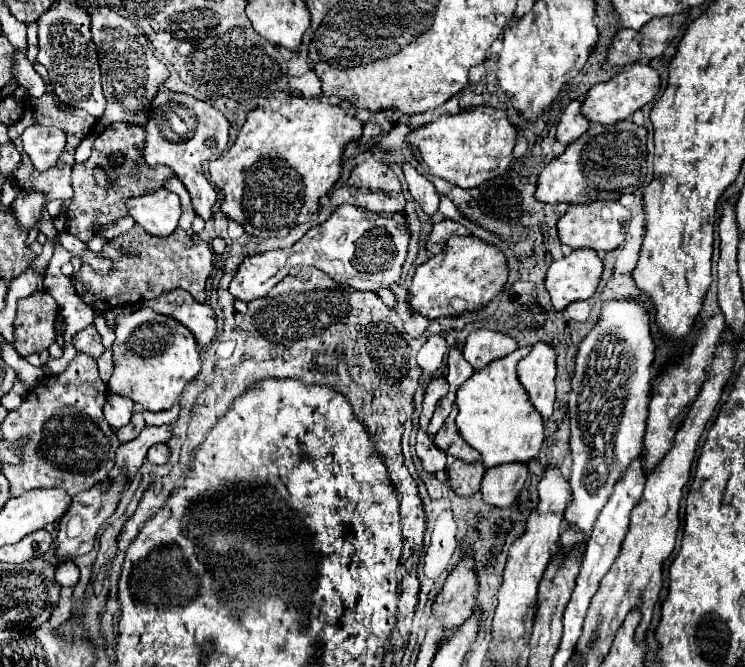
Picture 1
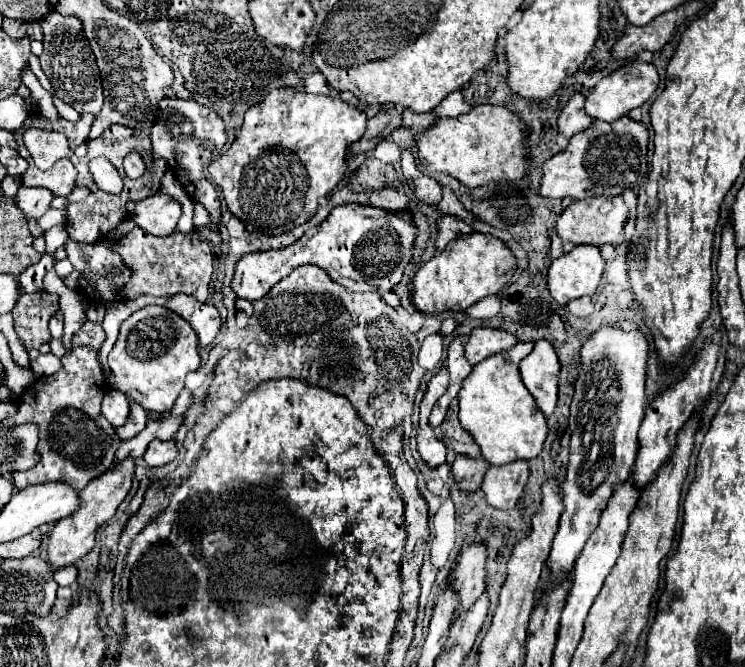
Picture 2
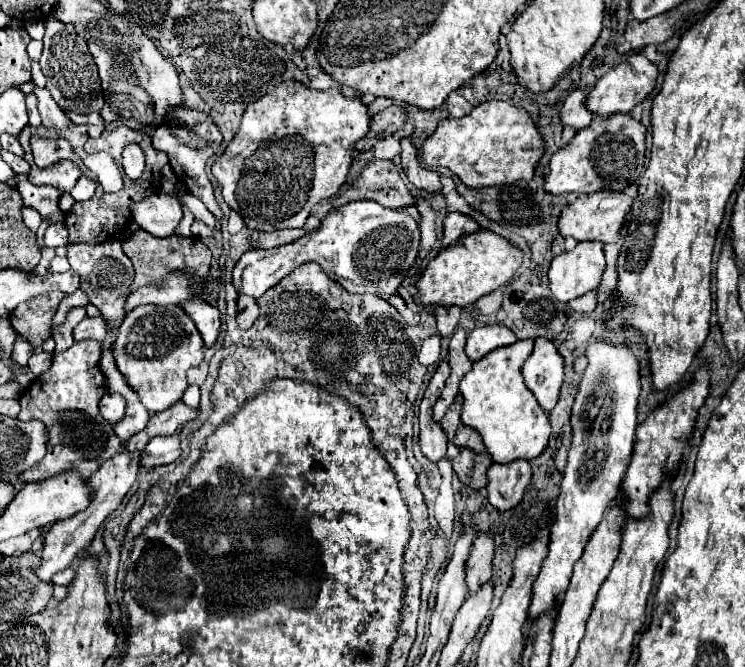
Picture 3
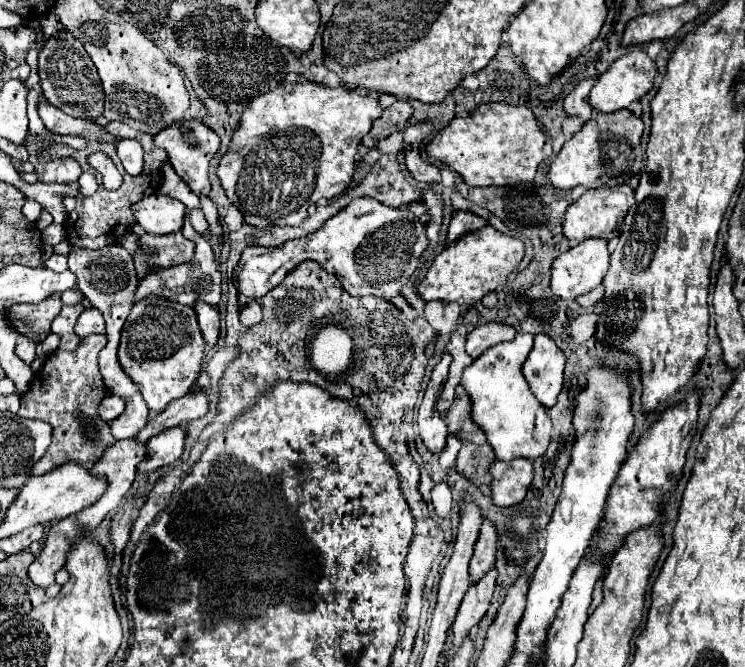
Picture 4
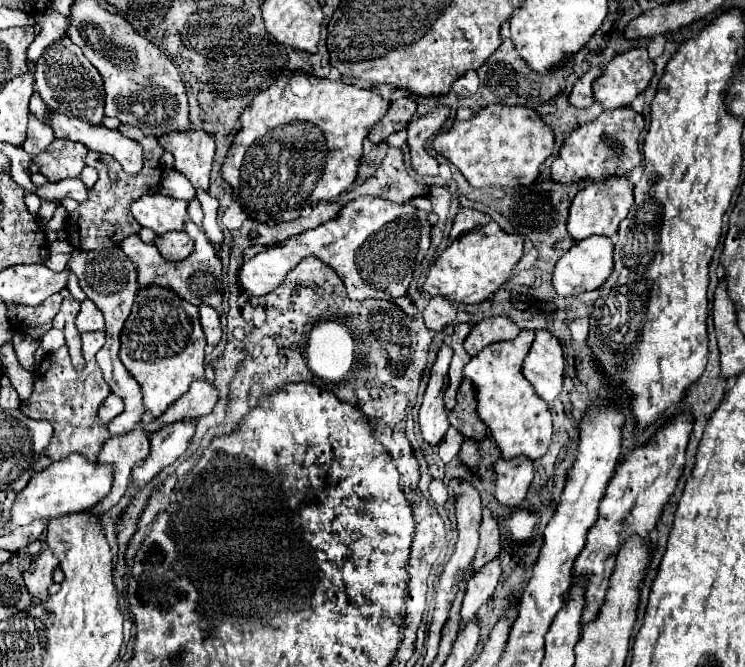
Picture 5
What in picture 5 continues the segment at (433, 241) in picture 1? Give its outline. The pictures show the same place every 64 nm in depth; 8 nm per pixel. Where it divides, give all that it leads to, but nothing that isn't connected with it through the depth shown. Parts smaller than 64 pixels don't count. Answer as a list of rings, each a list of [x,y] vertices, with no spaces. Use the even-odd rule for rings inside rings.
[[[460,208],[460,212],[454,218],[452,230],[450,230],[450,238],[454,240],[454,238],[462,236],[464,232],[470,232],[474,228],[480,228],[480,226],[484,226],[488,222],[490,222],[490,216],[484,214],[484,212],[470,210],[470,208]]]

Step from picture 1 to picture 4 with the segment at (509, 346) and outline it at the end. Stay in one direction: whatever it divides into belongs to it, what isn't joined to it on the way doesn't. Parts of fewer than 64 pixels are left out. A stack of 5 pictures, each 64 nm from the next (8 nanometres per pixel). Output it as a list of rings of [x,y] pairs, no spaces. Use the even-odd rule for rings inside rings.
[[[488,322],[488,324],[482,324],[482,326],[474,328],[468,334],[466,352],[472,358],[478,358],[486,348],[496,346],[496,344],[506,342],[506,340],[512,340],[514,336],[516,336],[516,330],[512,326],[502,324],[502,322]]]

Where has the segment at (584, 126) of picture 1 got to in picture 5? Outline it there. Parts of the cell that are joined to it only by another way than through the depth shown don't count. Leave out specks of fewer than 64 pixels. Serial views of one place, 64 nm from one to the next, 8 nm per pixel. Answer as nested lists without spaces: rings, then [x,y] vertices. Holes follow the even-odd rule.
[[[592,66],[572,88],[570,94],[570,104],[574,104],[576,108],[588,108],[594,102],[594,92],[592,92],[592,82],[600,76],[602,68],[600,66]]]

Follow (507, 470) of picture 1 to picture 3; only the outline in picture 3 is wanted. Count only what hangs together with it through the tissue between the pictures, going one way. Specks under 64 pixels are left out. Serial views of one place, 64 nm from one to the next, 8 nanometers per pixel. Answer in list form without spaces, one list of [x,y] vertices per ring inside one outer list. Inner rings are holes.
[[[528,460],[508,464],[492,464],[488,468],[488,500],[498,510],[510,510],[522,502],[524,490],[530,484],[532,468]]]

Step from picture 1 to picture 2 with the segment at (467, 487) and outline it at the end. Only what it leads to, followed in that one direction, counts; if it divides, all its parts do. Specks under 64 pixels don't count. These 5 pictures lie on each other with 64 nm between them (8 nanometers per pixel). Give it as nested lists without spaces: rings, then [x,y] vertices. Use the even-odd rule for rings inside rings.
[[[458,454],[452,462],[452,472],[458,488],[462,490],[478,490],[484,482],[484,472],[488,468],[488,462],[484,458],[468,458],[464,454]]]

